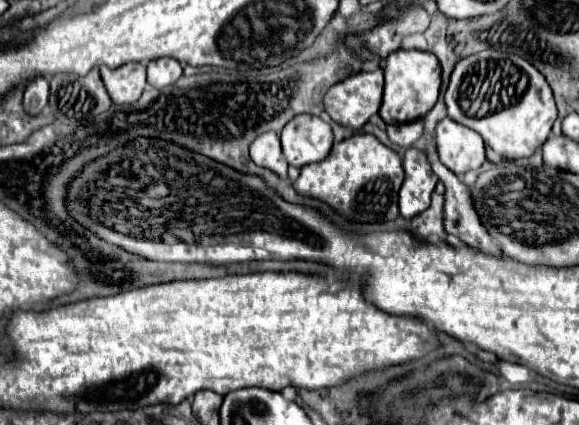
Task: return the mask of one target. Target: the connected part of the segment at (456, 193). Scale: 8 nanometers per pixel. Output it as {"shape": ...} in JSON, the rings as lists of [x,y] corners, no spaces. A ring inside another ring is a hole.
{"shape":[[[430,143],[428,145],[428,151],[426,151],[426,155],[428,155],[428,161],[430,161],[430,165],[432,165],[432,169],[434,169],[434,173],[438,175],[438,179],[446,185],[446,193],[444,193],[444,197],[446,197],[446,203],[444,203],[444,227],[446,227],[446,231],[450,233],[450,235],[456,235],[456,237],[460,237],[466,245],[470,245],[472,249],[478,249],[478,251],[482,251],[482,253],[488,253],[488,255],[502,255],[502,251],[498,249],[498,243],[486,233],[486,227],[482,225],[482,221],[478,219],[478,213],[476,213],[476,209],[474,209],[474,203],[472,203],[472,195],[470,195],[470,189],[464,185],[464,183],[460,183],[458,181],[458,177],[448,169],[448,167],[444,167],[442,163],[440,163],[440,159],[438,159],[438,153],[436,153],[436,145],[434,143]]]}

